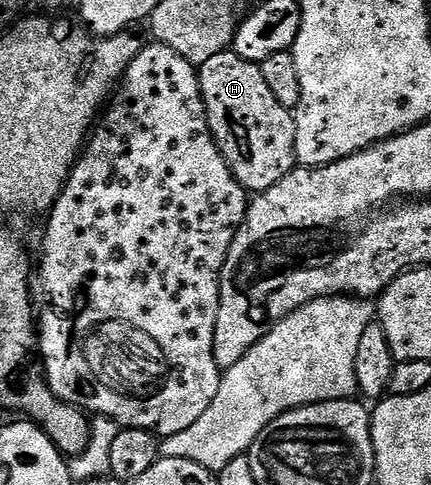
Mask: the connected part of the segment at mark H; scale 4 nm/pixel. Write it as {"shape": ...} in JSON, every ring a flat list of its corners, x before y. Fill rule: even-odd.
{"shape":[[232,52,211,56,199,67,201,79,201,99,205,101,205,114,209,117,209,130,213,139,229,165,229,171,237,178,237,183,246,191,260,192,271,188,279,180,286,178,298,165,295,152,295,124,297,119,294,111,283,108,279,100,275,100,271,88,267,88,267,80,263,80,263,72,256,62,243,60]]}

